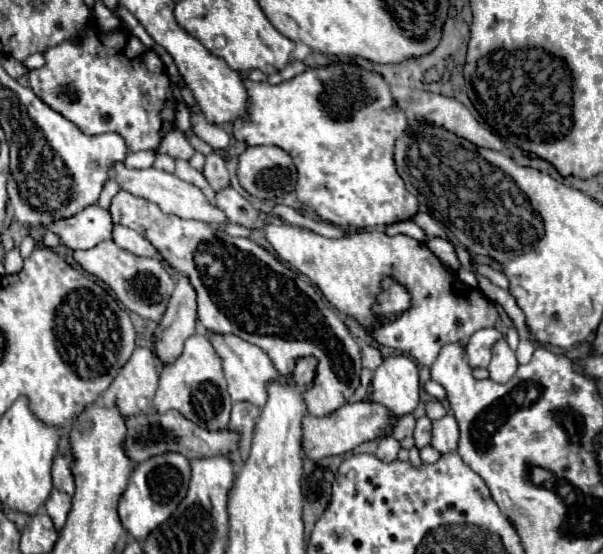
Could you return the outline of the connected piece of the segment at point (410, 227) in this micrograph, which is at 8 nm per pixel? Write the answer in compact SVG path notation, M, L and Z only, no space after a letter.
M400 221L400 223L394 223L394 225L388 225L384 227L384 233L386 235L408 235L408 237L414 237L418 241L426 241L426 233L414 223L414 221Z

